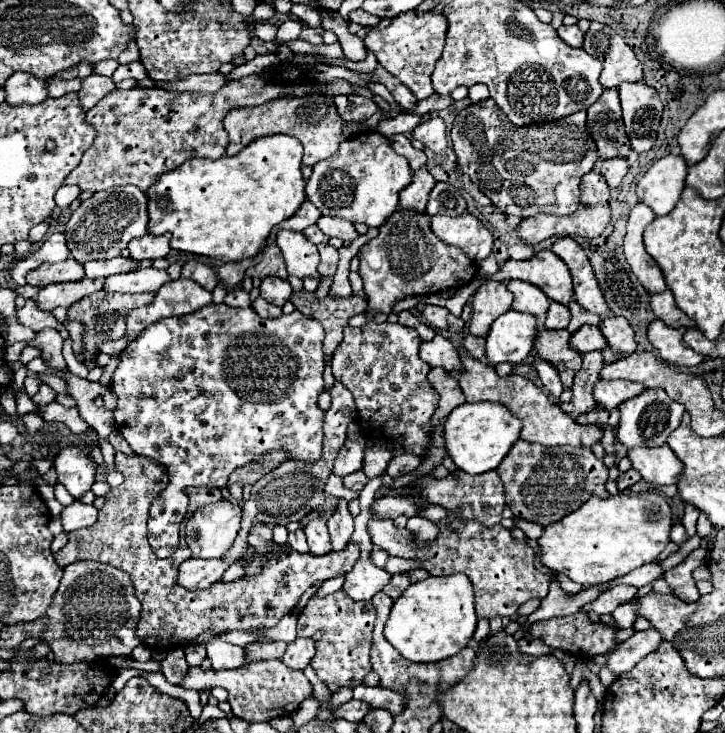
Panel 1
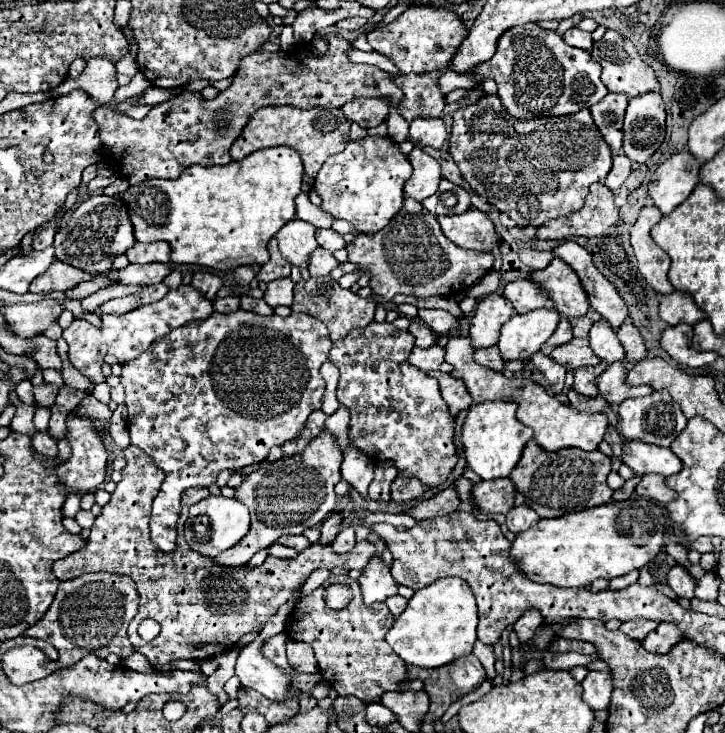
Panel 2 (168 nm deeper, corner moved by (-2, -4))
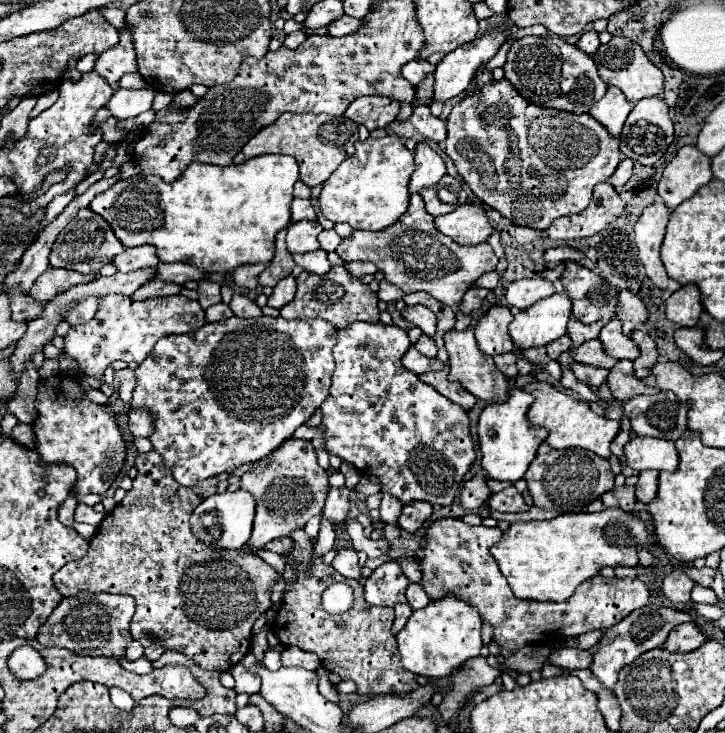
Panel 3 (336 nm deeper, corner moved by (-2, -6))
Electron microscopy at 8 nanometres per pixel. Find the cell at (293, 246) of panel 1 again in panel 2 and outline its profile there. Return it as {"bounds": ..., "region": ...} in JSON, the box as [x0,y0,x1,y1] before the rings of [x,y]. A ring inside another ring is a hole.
{"bounds":[278,219,318,269],"region":[[[292,219],[288,221],[278,233],[278,245],[280,245],[280,253],[282,257],[296,265],[298,269],[306,269],[308,265],[308,257],[316,251],[318,243],[314,239],[314,225],[308,225],[306,221],[300,219]]]}

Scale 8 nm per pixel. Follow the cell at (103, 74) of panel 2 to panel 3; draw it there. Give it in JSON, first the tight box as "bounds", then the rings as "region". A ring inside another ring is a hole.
{"bounds":[96,23,138,87],"region":[[[126,23],[124,29],[120,31],[120,41],[116,47],[104,51],[98,61],[96,61],[96,71],[112,85],[118,87],[118,79],[124,73],[134,73],[138,71],[136,59],[134,59],[134,45],[132,45],[132,31],[130,25]]]}

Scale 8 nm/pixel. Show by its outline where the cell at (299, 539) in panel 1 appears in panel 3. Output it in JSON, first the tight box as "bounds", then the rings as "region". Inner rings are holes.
{"bounds":[266,537,292,555],"region":[[[290,537],[276,539],[276,541],[272,541],[272,543],[266,543],[266,549],[268,549],[268,551],[274,551],[274,553],[284,555],[284,553],[288,553],[288,551],[292,549],[292,539],[290,539]]]}

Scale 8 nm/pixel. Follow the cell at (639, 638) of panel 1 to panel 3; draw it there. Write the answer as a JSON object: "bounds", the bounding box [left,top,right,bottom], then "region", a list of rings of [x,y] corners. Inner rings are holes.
{"bounds":[664,623,708,653],"region":[[[684,623],[684,625],[678,625],[674,631],[670,631],[664,647],[668,651],[688,653],[688,651],[696,651],[706,641],[708,641],[708,637],[700,631],[700,627],[696,623]]]}

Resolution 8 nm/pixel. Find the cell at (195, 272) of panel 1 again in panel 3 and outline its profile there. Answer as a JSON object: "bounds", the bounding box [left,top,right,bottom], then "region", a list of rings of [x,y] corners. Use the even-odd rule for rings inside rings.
{"bounds":[198,281,220,309],"region":[[[200,281],[198,283],[198,303],[202,309],[208,309],[214,303],[220,303],[220,285],[214,281]]]}

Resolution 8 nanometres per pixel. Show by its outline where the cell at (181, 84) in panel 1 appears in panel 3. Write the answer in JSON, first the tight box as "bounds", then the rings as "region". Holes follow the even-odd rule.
{"bounds":[104,89,154,119],"region":[[[118,89],[104,105],[116,119],[132,119],[152,107],[154,89]]]}

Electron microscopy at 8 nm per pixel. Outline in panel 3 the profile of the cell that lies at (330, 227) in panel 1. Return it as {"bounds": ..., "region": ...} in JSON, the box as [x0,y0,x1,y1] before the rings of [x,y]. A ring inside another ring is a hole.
{"bounds":[292,199,316,221],"region":[[[294,199],[292,201],[292,221],[302,221],[302,219],[316,219],[314,207],[308,199]]]}

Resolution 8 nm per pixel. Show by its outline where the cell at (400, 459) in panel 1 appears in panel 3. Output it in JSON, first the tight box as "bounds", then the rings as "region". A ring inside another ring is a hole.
{"bounds":[398,501,432,533],"region":[[[416,501],[412,505],[406,505],[402,509],[402,515],[398,519],[398,525],[400,529],[408,531],[408,533],[418,533],[424,523],[432,517],[432,505],[430,503],[424,503],[424,501]]]}

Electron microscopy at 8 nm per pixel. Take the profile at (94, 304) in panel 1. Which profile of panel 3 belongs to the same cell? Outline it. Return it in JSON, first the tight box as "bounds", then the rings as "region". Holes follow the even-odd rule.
{"bounds":[132,279,182,301],"region":[[[154,279],[152,283],[148,281],[144,287],[140,287],[140,289],[132,295],[132,299],[136,299],[136,301],[144,301],[144,299],[148,299],[148,297],[178,295],[180,289],[182,289],[182,287],[176,285],[176,283],[164,283],[164,281],[160,281],[160,279]]]}

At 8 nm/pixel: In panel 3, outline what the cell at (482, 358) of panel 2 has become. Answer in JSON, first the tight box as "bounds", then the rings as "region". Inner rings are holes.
{"bounds":[494,353,518,377],"region":[[[502,353],[502,355],[496,355],[496,357],[494,357],[498,369],[500,369],[506,377],[516,377],[516,375],[518,375],[516,359],[518,359],[518,357],[516,357],[514,353]]]}

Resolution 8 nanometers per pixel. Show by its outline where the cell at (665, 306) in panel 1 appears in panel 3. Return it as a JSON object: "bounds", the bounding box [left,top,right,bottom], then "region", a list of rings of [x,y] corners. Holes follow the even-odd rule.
{"bounds":[666,283,702,327],"region":[[[694,283],[680,287],[666,301],[666,317],[674,321],[678,327],[694,327],[700,319],[700,313],[702,313],[700,289]]]}

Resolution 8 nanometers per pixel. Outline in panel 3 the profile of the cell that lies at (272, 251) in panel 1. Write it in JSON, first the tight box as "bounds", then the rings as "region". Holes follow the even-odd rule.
{"bounds":[258,229,294,287],"region":[[[282,229],[278,235],[276,235],[276,255],[274,255],[274,259],[266,265],[266,269],[260,273],[260,277],[258,277],[258,281],[260,281],[260,285],[264,287],[264,285],[270,285],[270,287],[274,287],[280,279],[284,279],[284,277],[288,277],[290,273],[292,273],[292,269],[294,269],[294,259],[292,259],[292,255],[288,253],[288,249],[286,249],[286,229]]]}

